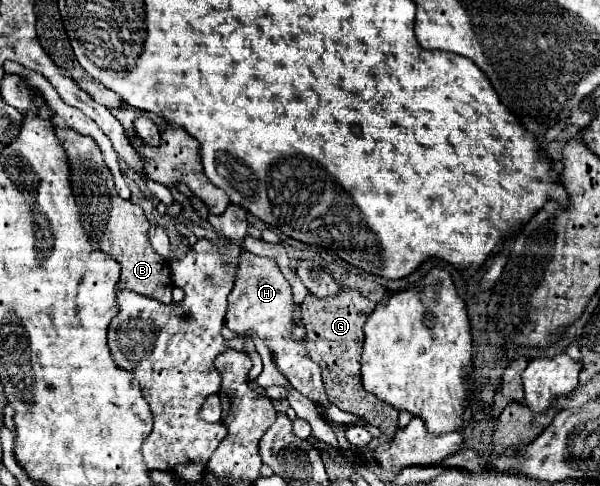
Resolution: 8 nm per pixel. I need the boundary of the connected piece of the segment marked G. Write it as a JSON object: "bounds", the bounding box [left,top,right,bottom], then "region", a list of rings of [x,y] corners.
{"bounds":[301,287,399,435],"region":[[[341,287],[341,291],[333,297],[319,299],[315,295],[307,295],[301,313],[303,313],[303,325],[307,329],[307,351],[311,353],[311,359],[315,359],[323,369],[323,379],[327,385],[327,395],[333,405],[337,405],[341,411],[359,415],[367,419],[373,427],[381,429],[383,435],[393,435],[397,429],[397,415],[399,411],[365,391],[361,385],[359,375],[359,359],[361,359],[361,347],[363,347],[363,323],[375,303],[367,297],[363,297],[359,291],[351,287]]]}

